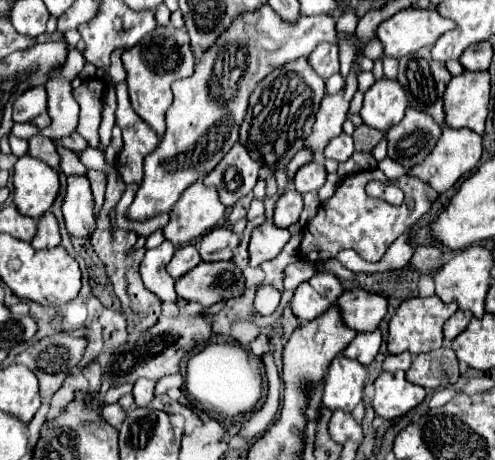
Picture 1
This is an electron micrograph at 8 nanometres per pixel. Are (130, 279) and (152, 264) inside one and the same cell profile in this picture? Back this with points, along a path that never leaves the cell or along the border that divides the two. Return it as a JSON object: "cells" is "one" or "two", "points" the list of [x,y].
{"cells":"two","points":[[147,249],[144,259],[140,264],[141,279],[144,281],[144,286],[150,292],[156,294],[162,302]]}

